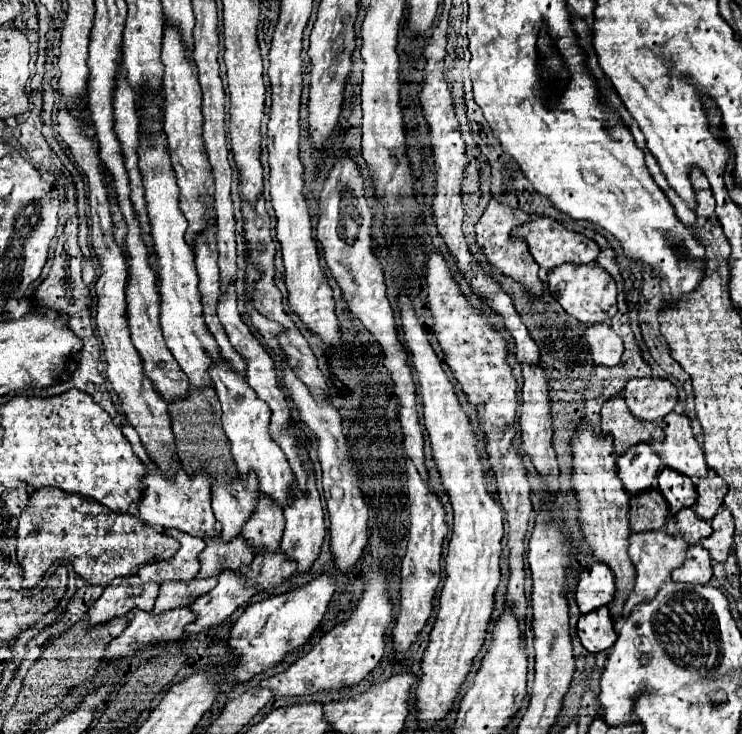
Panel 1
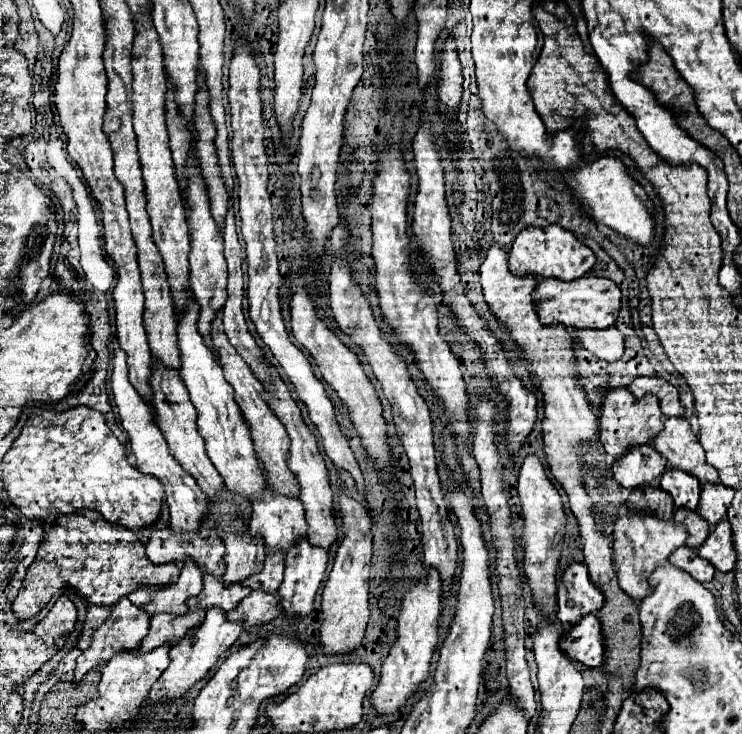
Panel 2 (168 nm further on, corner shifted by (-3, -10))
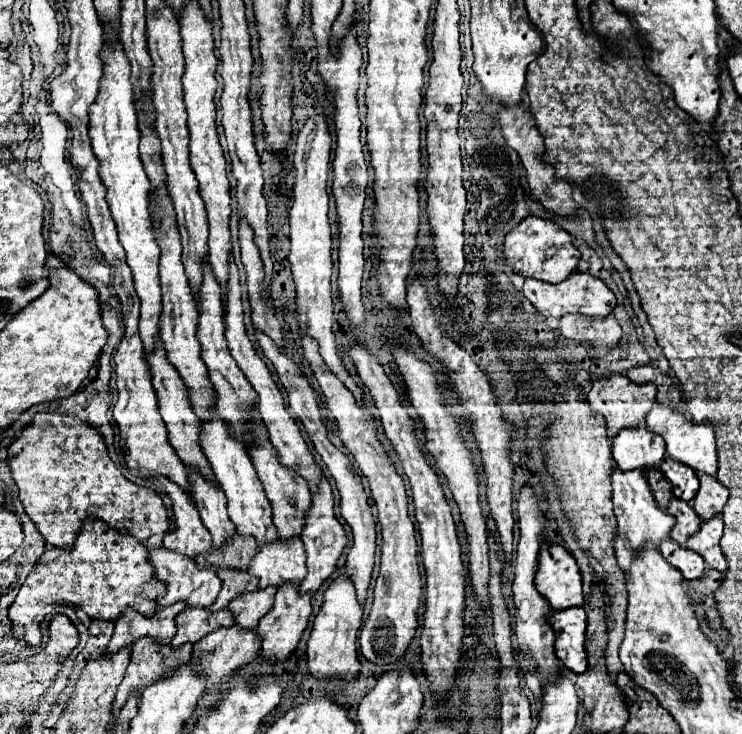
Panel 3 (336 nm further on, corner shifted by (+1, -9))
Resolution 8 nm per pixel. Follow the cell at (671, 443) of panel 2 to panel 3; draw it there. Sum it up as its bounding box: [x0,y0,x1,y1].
[644,407,716,477]

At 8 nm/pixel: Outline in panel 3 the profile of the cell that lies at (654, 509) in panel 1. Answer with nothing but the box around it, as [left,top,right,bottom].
[646,467,672,509]

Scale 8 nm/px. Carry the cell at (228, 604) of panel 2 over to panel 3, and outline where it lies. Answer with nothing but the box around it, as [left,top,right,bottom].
[172,605,234,647]

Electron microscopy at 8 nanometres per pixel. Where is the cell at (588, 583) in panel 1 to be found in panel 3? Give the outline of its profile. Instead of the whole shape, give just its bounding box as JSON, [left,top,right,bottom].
[536,545,582,611]

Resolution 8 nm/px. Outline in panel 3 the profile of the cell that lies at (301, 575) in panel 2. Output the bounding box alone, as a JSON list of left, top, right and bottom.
[258,581,312,661]

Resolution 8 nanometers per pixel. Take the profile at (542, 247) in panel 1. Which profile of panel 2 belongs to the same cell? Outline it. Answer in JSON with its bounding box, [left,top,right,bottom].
[510,224,596,280]

